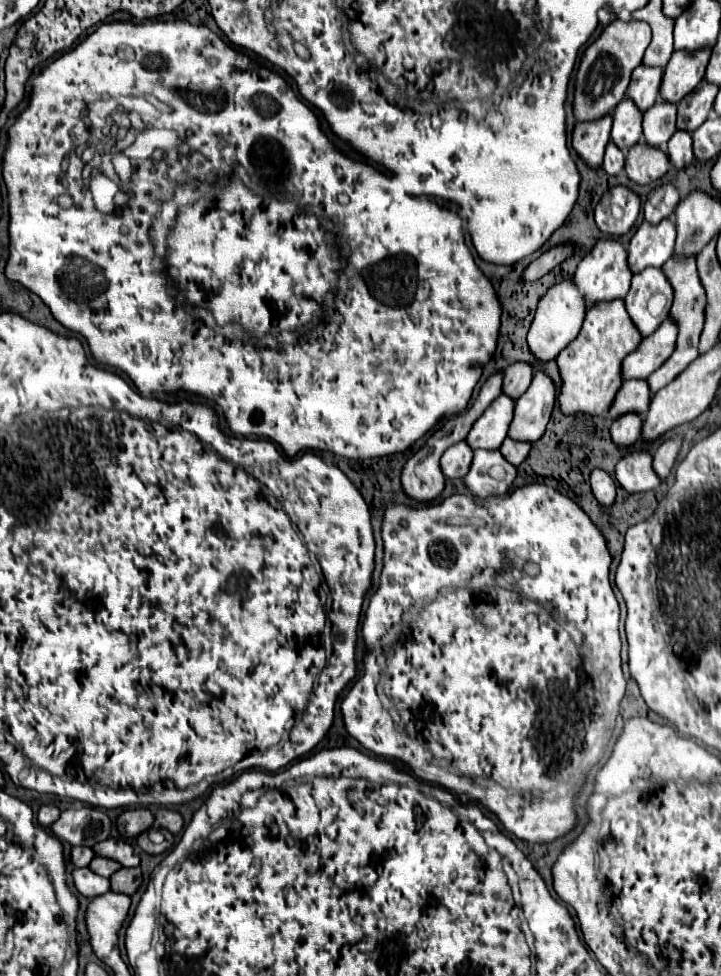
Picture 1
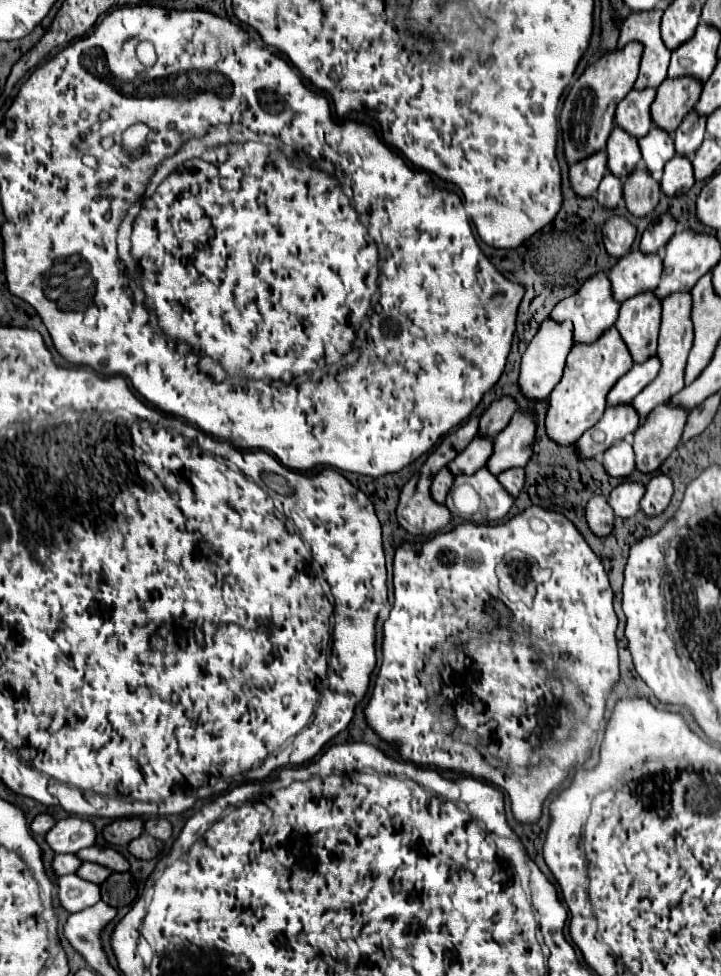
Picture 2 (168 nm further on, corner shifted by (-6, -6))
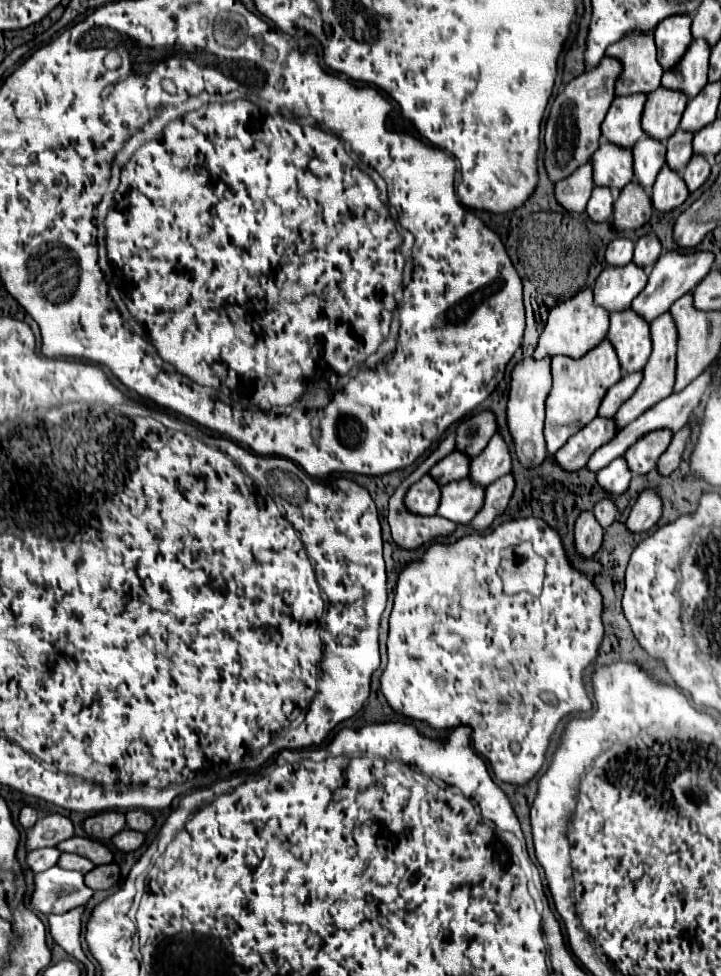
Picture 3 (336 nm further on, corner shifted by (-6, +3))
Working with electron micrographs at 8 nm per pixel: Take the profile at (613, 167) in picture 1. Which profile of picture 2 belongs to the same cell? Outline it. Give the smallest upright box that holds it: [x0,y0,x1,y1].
[596,173,622,209]

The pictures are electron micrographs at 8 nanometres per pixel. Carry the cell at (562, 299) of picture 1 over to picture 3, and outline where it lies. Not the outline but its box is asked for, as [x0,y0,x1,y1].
[508,356,552,466]

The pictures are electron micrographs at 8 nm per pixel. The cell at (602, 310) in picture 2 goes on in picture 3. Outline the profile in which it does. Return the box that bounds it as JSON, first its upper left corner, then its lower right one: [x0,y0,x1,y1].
[534,288,610,358]

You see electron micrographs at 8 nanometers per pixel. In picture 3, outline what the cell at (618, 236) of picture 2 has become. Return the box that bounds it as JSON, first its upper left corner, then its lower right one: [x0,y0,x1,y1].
[606,238,634,266]

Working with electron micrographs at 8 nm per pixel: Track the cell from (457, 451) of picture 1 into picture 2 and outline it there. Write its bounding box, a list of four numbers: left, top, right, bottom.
[430,467,454,503]

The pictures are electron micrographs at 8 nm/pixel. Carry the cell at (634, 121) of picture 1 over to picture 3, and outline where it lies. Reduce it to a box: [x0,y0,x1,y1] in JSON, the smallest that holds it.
[592,144,632,190]

